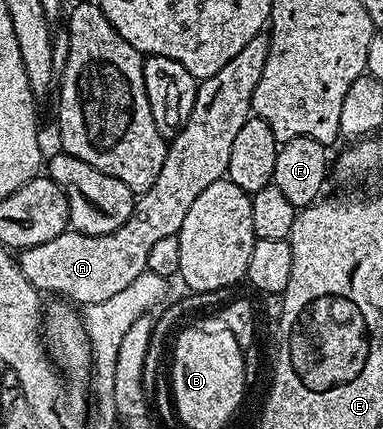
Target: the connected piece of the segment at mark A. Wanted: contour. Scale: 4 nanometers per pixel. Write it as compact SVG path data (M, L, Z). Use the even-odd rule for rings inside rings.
M261 33L253 37L253 41L249 41L249 45L245 45L225 69L217 69L213 77L198 84L189 121L170 140L165 165L161 165L157 181L153 181L144 195L136 198L133 213L121 229L104 235L82 235L77 230L68 229L51 241L18 252L21 273L29 277L40 293L52 291L55 294L52 296L66 297L75 305L86 305L106 301L136 277L141 277L141 273L147 270L146 262L153 245L178 236L193 201L197 201L197 197L201 197L217 178L215 162L226 160L233 149L233 137L237 137L241 125L245 125L252 114L253 89L257 89L257 81L261 81L265 57L269 57L269 38Z

